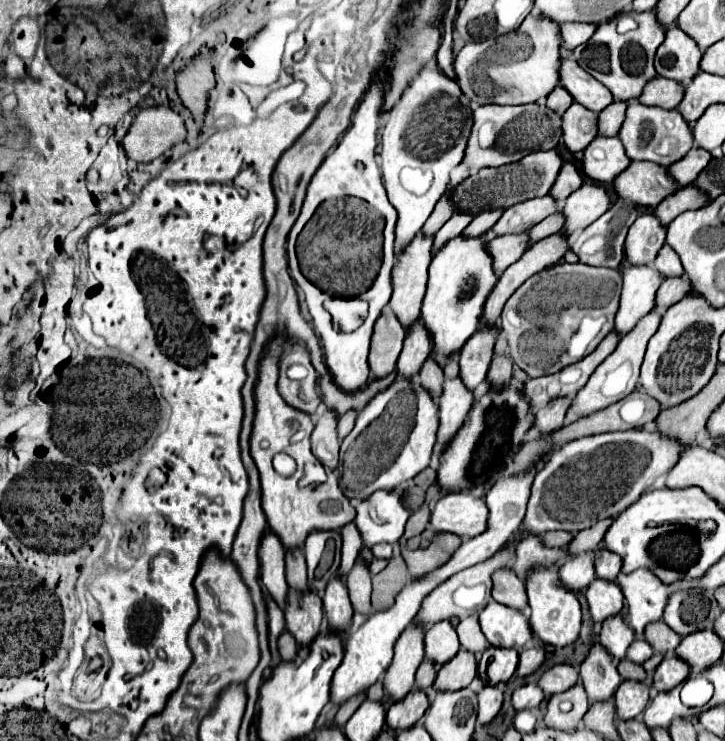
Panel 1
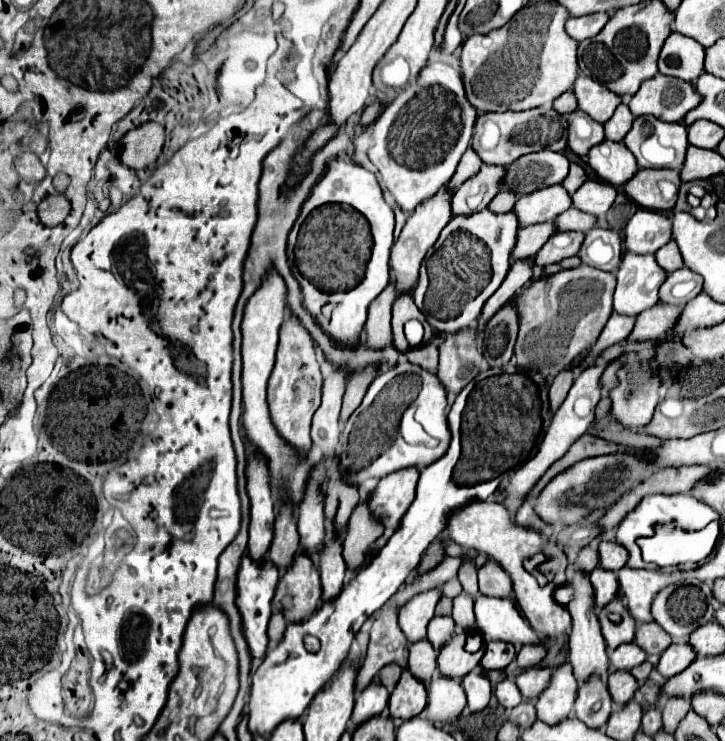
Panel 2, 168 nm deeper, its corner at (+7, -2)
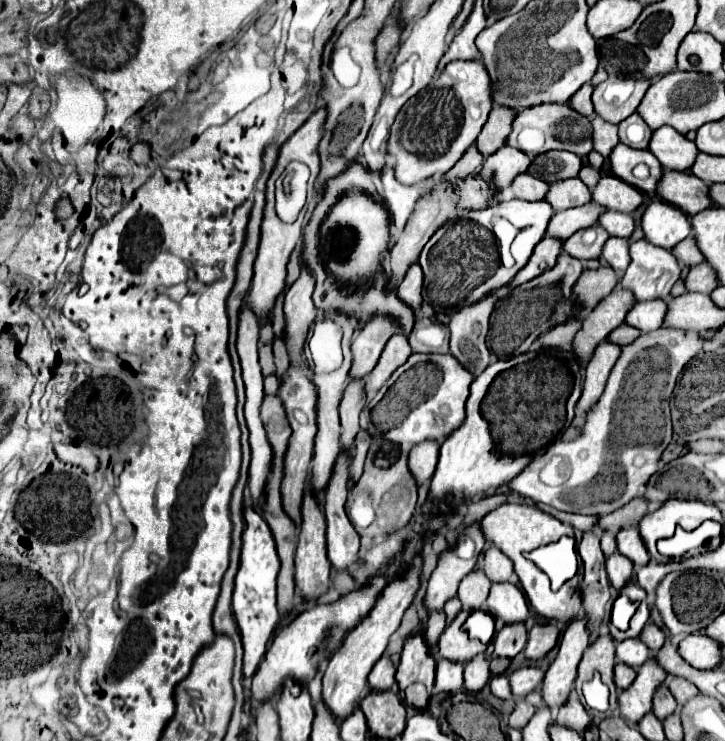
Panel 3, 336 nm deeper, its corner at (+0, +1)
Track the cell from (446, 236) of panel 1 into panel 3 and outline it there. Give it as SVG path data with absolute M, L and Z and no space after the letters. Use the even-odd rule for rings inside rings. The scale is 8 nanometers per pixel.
M502 146L502 150L498 150L498 152L494 152L488 160L486 160L486 164L482 166L482 170L480 170L480 178L482 180L496 180L496 184L498 184L498 188L500 190L504 190L506 186L510 186L512 184L512 180L518 176L518 174L522 174L522 172L526 172L528 170L528 164L530 164L532 160L524 154L524 152L520 152L520 150L516 150L516 148L508 148L508 146Z

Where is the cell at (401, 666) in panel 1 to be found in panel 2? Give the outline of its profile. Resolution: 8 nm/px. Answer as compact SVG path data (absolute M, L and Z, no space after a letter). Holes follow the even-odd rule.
M427 591L413 597L401 611L399 611L399 627L407 637L407 643L413 645L417 639L425 639L427 623L433 617L435 605L441 597L441 591Z

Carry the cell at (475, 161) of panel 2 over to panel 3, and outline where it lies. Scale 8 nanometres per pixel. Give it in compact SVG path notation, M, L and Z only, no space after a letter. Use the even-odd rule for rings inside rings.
M494 104L488 122L484 124L476 146L484 156L490 156L492 152L496 152L498 148L504 146L504 140L508 136L508 132L512 132L512 120L516 118L516 112L508 110L508 108L500 108L500 104Z

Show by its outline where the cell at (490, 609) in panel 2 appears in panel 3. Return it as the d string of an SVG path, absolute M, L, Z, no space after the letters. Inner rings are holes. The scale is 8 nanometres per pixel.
M506 582L506 584L492 584L488 596L488 612L496 618L498 626L526 622L528 618L528 600L520 586Z

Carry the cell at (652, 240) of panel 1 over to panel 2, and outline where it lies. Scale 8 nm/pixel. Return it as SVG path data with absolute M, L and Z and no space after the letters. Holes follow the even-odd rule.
M639 209L625 227L625 247L631 253L647 255L671 239L671 221L659 213Z

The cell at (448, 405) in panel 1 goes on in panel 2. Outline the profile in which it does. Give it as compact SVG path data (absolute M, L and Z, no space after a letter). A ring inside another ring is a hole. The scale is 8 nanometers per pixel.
M477 321L455 335L447 335L443 345L439 347L439 369L437 377L449 395L449 407L461 389L479 373L477 365L481 365L481 351L477 347Z

